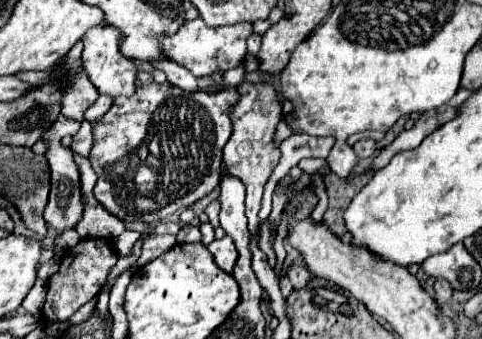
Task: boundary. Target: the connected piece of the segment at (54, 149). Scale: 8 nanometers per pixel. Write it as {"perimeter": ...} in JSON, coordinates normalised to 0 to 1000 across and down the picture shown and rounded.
{"perimeter":[[[131,339],[112,360],[110,372],[93,389],[87,413],[102,419],[98,472],[106,490],[106,572],[102,572],[102,602],[93,614],[93,655],[110,667],[122,684],[135,684],[143,673],[156,673],[172,637],[172,590],[168,590],[166,510],[154,475],[151,448],[143,434],[127,425],[127,410],[139,392],[160,392],[168,363],[135,348]]]}

